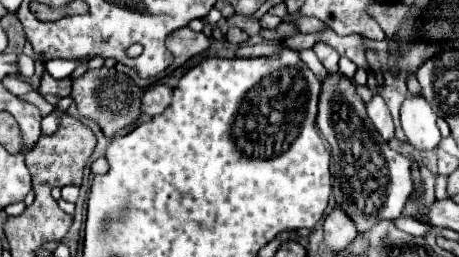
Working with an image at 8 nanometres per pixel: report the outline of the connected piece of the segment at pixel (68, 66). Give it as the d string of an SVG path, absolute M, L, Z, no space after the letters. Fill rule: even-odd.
M87 57L79 60L55 59L48 61L45 67L54 78L62 79L69 77L77 67L85 65L88 61Z

